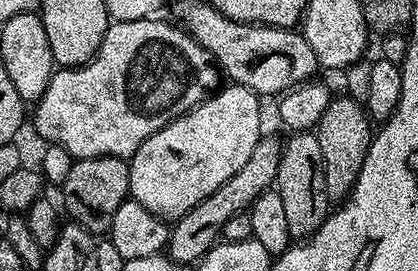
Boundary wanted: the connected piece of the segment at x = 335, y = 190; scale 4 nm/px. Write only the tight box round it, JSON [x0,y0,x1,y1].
[314,93,374,200]

